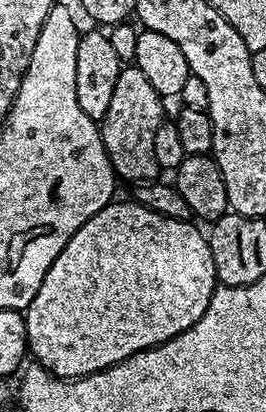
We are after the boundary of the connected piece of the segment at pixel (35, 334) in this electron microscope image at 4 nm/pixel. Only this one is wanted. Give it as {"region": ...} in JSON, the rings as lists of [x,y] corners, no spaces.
{"region":[[[133,199],[115,200],[113,203],[105,205],[96,215],[92,215],[88,219],[88,223],[81,225],[70,236],[64,251],[60,251],[60,255],[56,255],[48,275],[44,275],[44,283],[40,283],[40,291],[36,291],[32,303],[25,309],[26,343],[29,356],[50,373],[55,373],[57,377],[87,377],[93,373],[99,373],[140,351],[162,345],[166,341],[171,341],[176,335],[188,331],[200,319],[200,315],[204,315],[204,311],[208,311],[208,303],[212,299],[215,288],[216,278],[212,263],[212,251],[207,234],[203,230],[201,233],[190,221],[177,221],[171,217],[160,215]]]}

